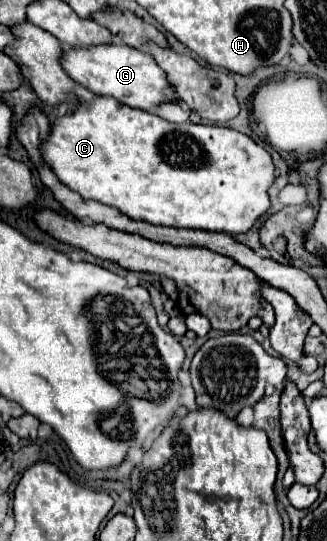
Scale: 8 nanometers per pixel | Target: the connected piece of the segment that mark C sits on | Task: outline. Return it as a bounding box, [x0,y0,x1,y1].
[44,97,276,235]

